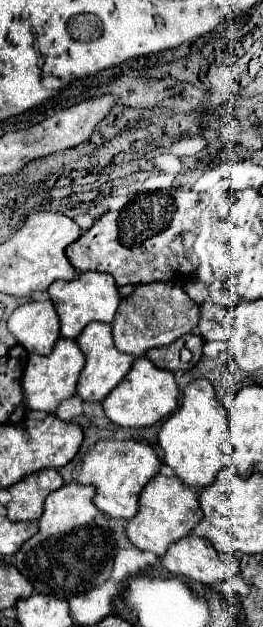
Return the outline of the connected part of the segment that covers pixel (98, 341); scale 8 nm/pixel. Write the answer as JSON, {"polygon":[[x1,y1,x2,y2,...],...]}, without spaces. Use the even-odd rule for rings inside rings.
{"polygon":[[94,321,94,323,86,325,86,329,78,335,76,341,86,355,86,365,78,379,78,395,84,401,102,401,122,381,122,377,130,371,136,357,130,353,120,353,116,349,114,339,112,339,112,325,108,325,108,323]]}

